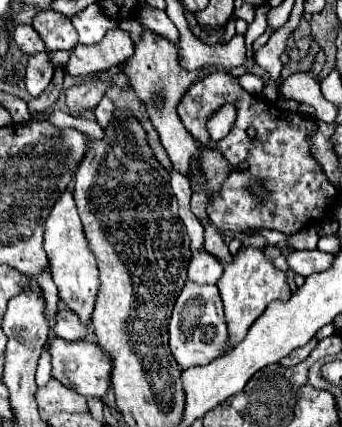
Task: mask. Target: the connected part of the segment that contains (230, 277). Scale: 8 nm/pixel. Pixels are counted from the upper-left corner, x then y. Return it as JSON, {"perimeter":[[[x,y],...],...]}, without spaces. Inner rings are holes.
{"perimeter":[[[242,246],[234,254],[234,262],[230,262],[230,266],[224,266],[224,274],[218,282],[218,290],[224,302],[228,336],[230,336],[230,346],[226,350],[232,350],[238,342],[242,342],[248,328],[254,324],[254,320],[266,310],[266,306],[272,300],[288,300],[292,294],[286,274],[272,264],[272,260],[264,254],[264,248],[254,248],[254,246],[246,246],[246,248]]]}

